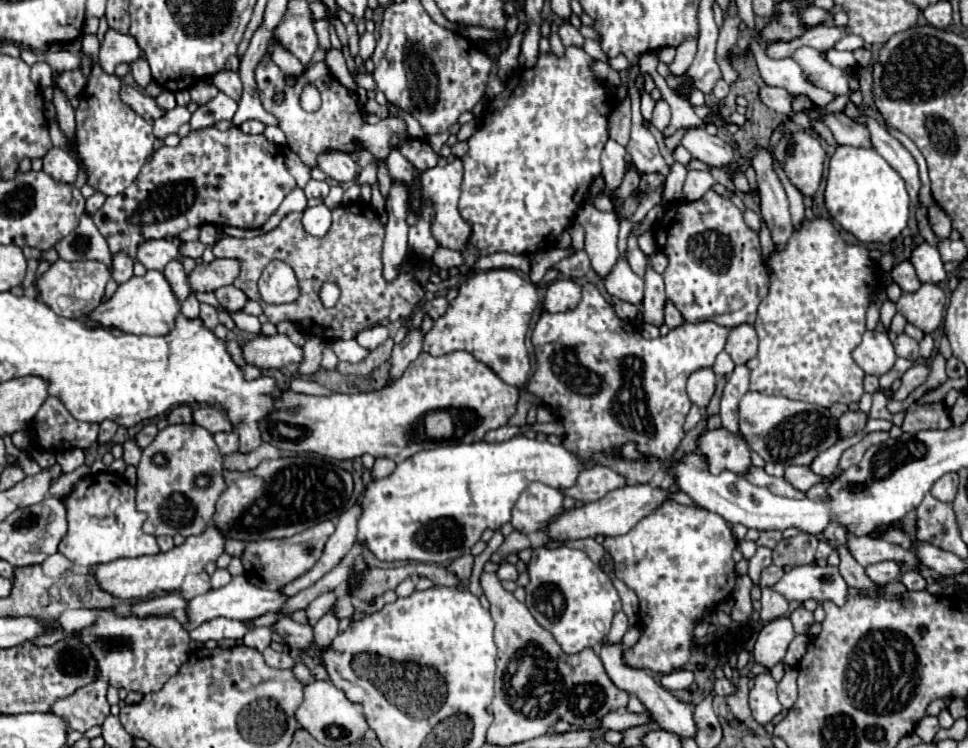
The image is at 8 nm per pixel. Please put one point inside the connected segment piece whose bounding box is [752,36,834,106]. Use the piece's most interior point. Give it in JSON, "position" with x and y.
{"position":[785,73]}

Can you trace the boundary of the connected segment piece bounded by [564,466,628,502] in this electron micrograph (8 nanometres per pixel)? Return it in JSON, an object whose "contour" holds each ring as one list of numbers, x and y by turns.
{"contour":[[592,466,592,468,584,470,578,476,578,484,572,486,570,490,566,490,564,494,578,502,594,502,594,500,604,498,608,494,608,490,624,488,626,484,628,482,624,480,624,476,612,472,610,468]]}

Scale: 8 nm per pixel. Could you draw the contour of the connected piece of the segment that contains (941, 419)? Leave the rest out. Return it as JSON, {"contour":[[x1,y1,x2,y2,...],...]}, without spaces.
{"contour":[[944,402,940,404,926,404,918,406,912,404,904,416,902,430,904,432,920,432,920,430,944,430,950,428,952,420,946,414]]}

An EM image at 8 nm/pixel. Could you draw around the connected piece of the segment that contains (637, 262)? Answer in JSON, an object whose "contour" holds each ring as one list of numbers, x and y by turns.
{"contour":[[630,236,628,238,628,262,630,262,632,270,640,278,644,278,644,268,648,266,648,262,646,262,646,254,638,248,638,238,636,236]]}

